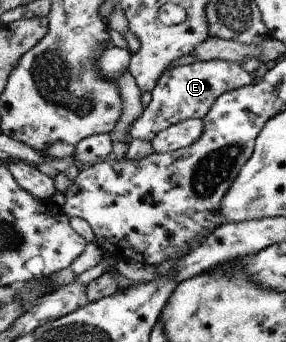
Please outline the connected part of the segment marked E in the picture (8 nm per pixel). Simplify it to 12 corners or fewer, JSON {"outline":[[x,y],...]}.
{"outline":[[240,63],[166,70],[129,130],[152,141],[252,83]]}

